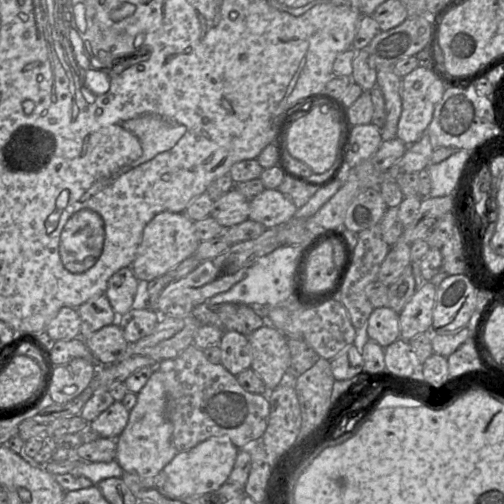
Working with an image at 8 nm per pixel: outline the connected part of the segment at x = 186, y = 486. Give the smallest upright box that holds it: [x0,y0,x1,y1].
[162,437,239,497]

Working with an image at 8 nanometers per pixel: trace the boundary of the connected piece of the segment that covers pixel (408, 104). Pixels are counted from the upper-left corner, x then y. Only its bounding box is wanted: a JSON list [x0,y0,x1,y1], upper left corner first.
[396,66,447,145]

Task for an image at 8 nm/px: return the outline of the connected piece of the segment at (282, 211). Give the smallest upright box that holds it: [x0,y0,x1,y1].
[249,189,297,228]

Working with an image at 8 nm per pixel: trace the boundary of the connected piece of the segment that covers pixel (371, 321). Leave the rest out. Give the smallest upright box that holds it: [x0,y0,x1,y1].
[364,306,400,348]

